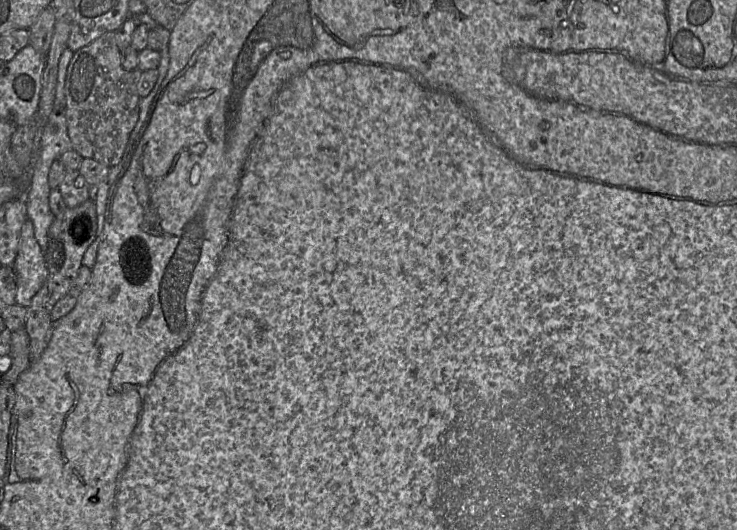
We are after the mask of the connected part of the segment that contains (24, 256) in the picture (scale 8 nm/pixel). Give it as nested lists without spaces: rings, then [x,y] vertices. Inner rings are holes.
[[[29,218],[21,229],[13,270],[17,284],[15,302],[28,308],[48,276],[43,251],[35,238],[34,226]]]

